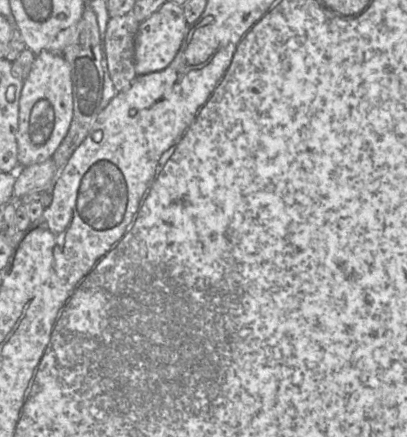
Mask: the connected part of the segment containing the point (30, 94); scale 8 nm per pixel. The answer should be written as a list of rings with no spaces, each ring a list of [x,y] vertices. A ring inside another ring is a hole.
[[[41,51],[23,82],[16,134],[20,168],[51,158],[68,133],[73,117],[70,66],[61,54]]]

